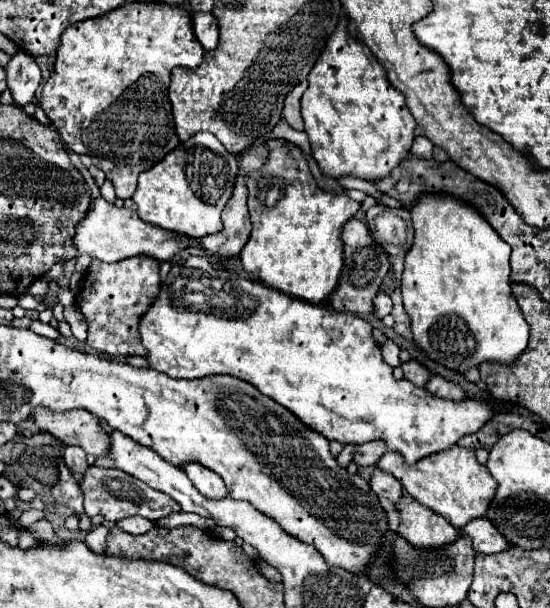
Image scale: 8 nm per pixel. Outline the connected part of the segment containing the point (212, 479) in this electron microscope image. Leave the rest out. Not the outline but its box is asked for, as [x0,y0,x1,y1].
[183,462,229,500]

